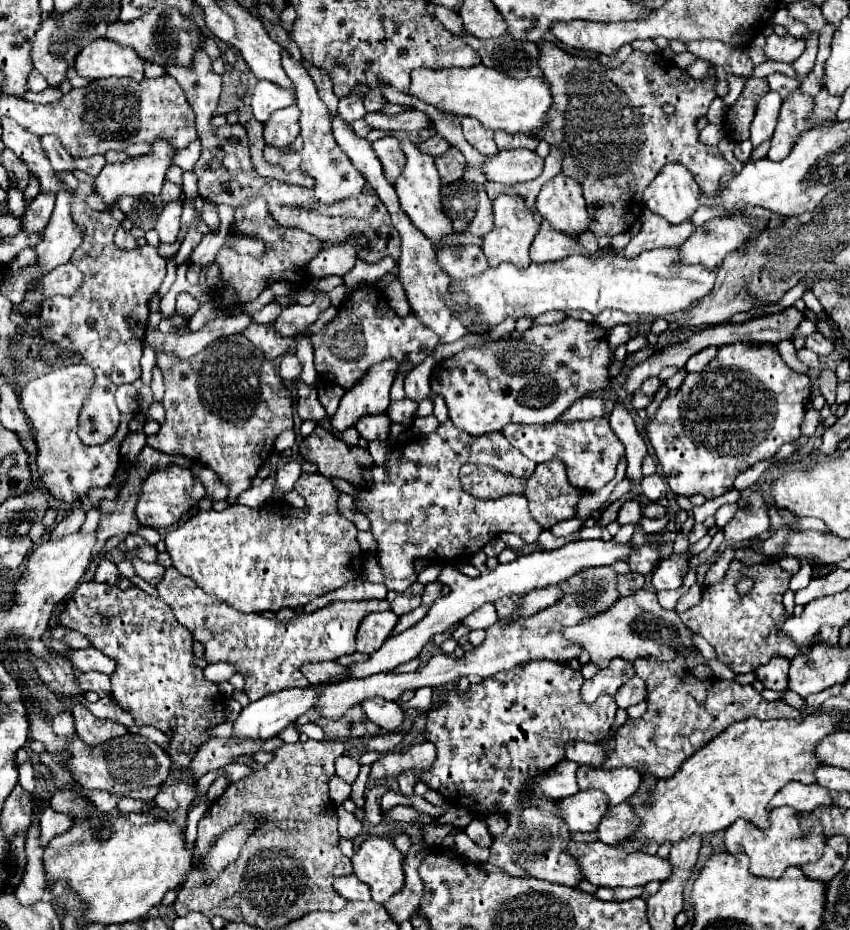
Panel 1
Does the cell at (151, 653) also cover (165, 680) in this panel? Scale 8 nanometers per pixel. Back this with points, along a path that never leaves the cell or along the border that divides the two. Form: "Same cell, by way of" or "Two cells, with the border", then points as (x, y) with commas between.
Same cell, by way of (147, 672), (164, 678)

